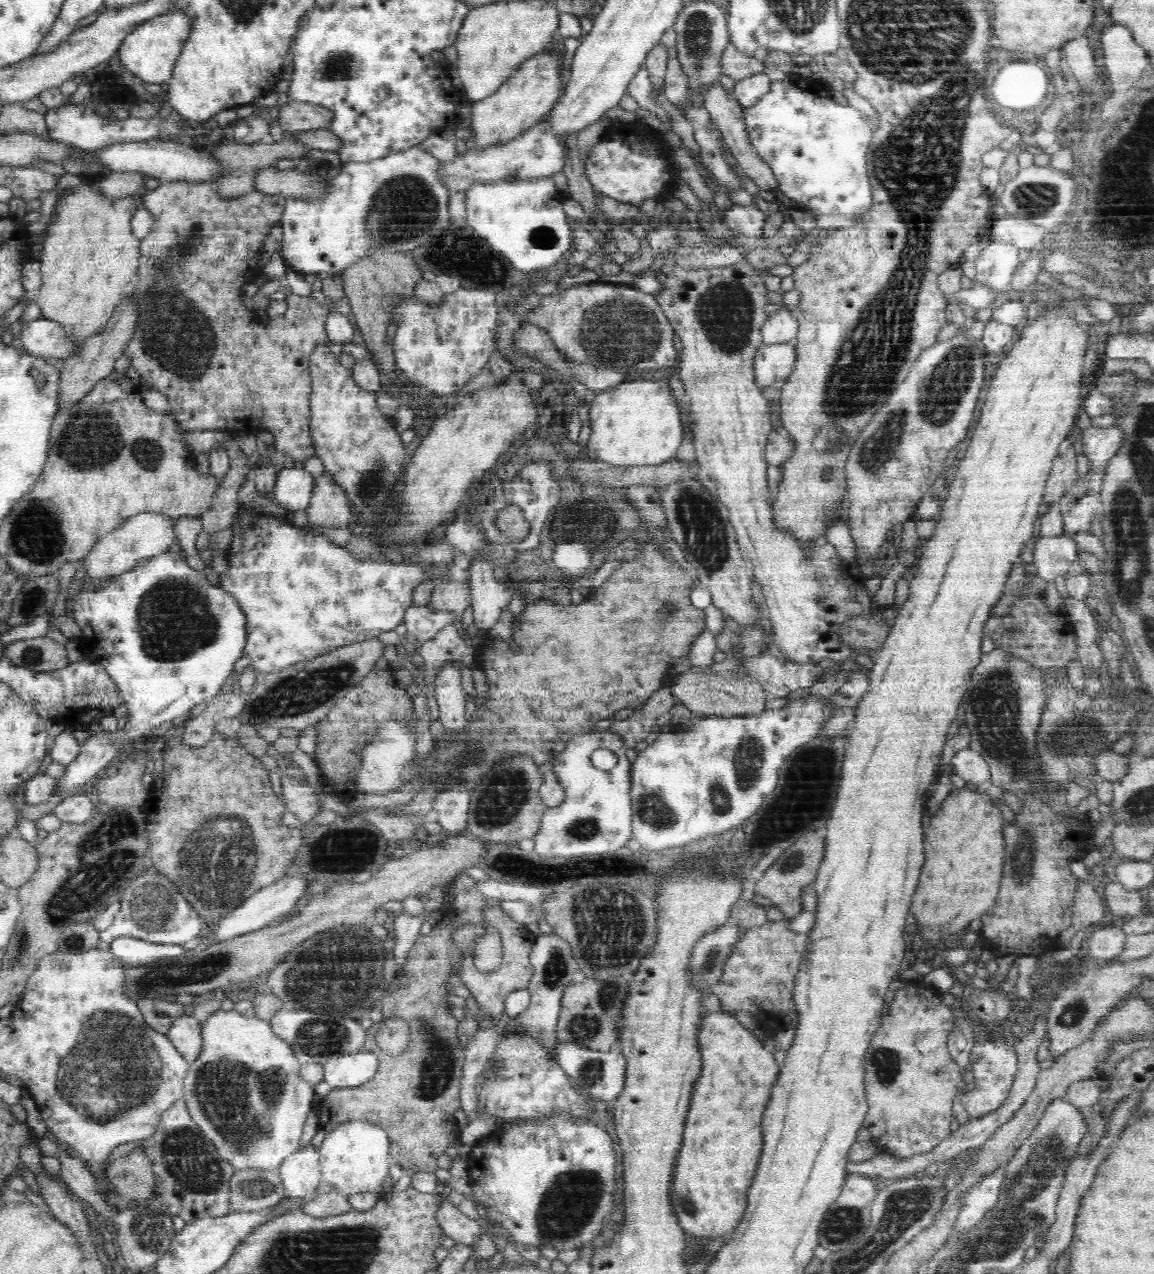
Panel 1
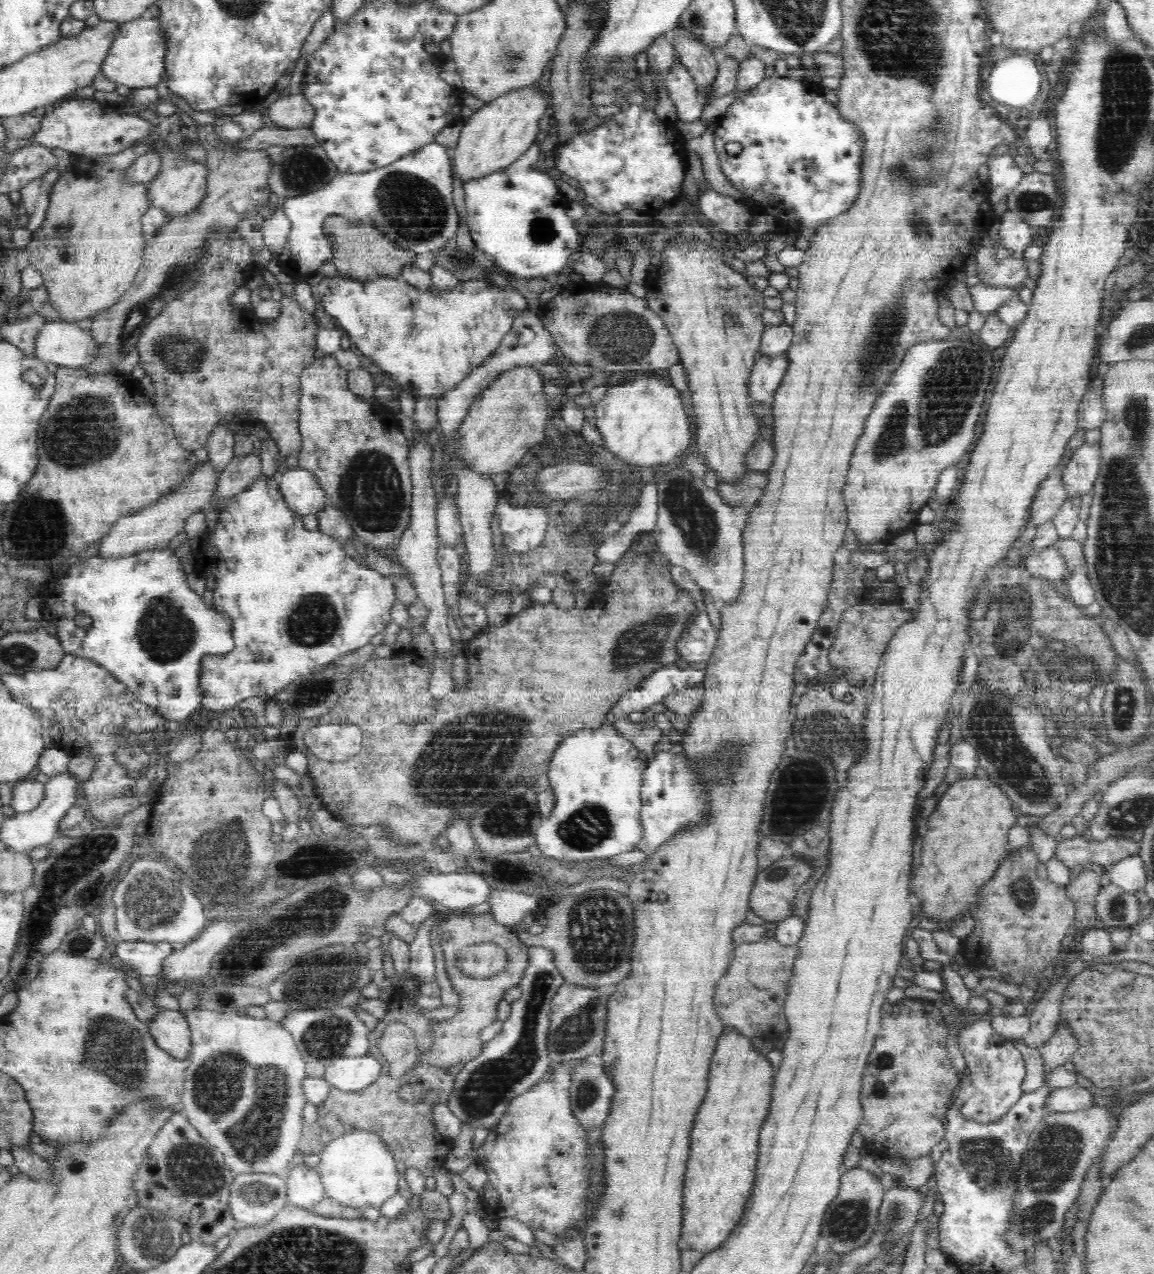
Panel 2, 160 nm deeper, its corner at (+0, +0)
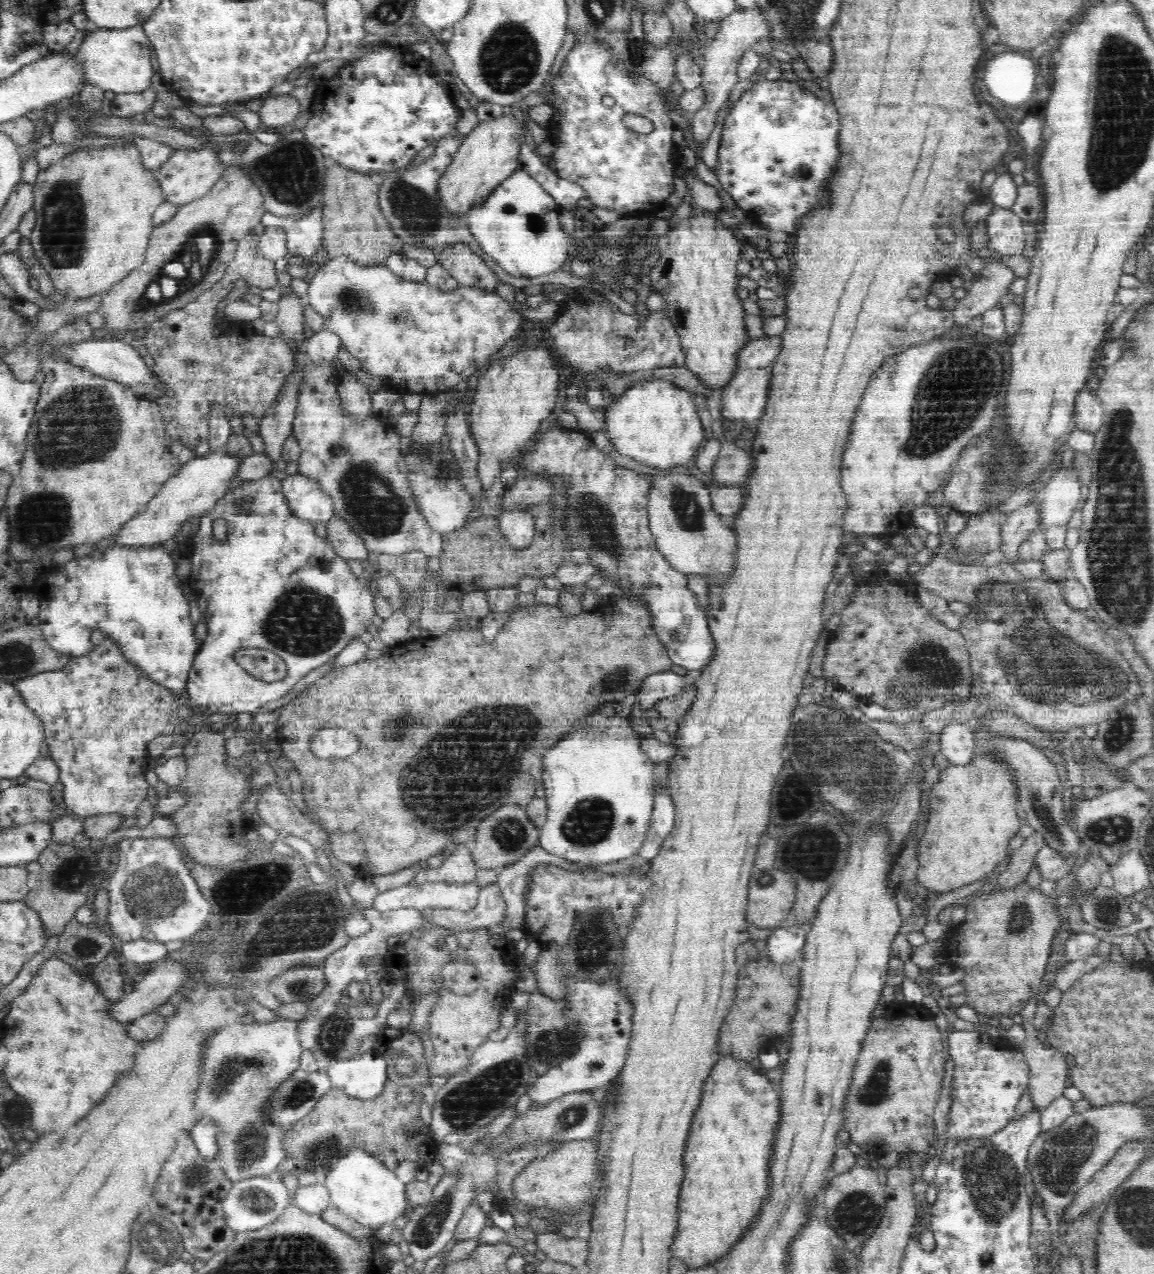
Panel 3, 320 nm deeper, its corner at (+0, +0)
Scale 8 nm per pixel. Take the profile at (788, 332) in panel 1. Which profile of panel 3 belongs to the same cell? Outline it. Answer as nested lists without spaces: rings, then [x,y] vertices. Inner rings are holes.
[[[781,335],[762,336],[749,341],[740,352],[741,369],[766,368],[771,366],[781,349]]]

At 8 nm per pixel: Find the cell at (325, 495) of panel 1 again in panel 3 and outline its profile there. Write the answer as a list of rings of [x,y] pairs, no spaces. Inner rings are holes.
[[[334,516],[327,526],[326,540],[334,548],[335,554],[344,559],[367,563],[372,557],[365,543],[350,526],[338,516]]]

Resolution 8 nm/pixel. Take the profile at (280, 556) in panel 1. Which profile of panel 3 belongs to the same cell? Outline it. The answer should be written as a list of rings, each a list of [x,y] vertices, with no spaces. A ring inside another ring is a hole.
[[[270,474],[258,478],[258,480],[243,481],[233,485],[231,489],[218,500],[212,510],[207,511],[200,517],[198,531],[189,537],[192,542],[192,546],[190,546],[190,548],[192,548],[192,558],[190,558],[192,561],[191,576],[192,580],[194,580],[194,590],[198,590],[199,597],[206,600],[206,609],[202,613],[202,616],[206,621],[208,632],[204,639],[204,644],[201,644],[200,652],[196,654],[196,660],[192,665],[192,670],[189,672],[186,697],[187,702],[198,706],[198,710],[202,711],[202,714],[218,714],[218,712],[237,715],[240,714],[240,712],[249,712],[252,714],[257,711],[258,708],[264,706],[264,704],[286,696],[311,670],[328,662],[332,662],[356,634],[366,632],[366,624],[370,624],[370,620],[374,618],[374,598],[372,598],[372,592],[370,592],[364,584],[360,584],[360,582],[356,580],[356,576],[350,572],[350,568],[348,568],[348,564],[346,564],[346,559],[335,554],[335,550],[328,543],[328,540],[316,535],[314,525],[308,520],[301,520],[292,513],[281,486],[281,480]],[[218,518],[225,520],[228,526],[228,534],[226,534],[224,540],[216,540],[216,538],[212,536],[213,522]],[[251,648],[271,651],[275,656],[280,656],[280,658],[286,662],[287,666],[285,678],[268,683],[249,676],[249,674],[235,662],[235,654],[242,649]]]

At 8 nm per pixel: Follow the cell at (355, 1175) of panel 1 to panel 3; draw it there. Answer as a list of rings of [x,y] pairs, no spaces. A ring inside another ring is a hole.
[[[351,1148],[336,1156],[325,1174],[323,1184],[328,1189],[332,1206],[372,1231],[393,1224],[407,1213],[405,1184],[382,1160],[364,1148]]]

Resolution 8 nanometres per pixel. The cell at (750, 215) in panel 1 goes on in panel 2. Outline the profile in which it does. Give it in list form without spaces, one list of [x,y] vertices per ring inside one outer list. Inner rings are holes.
[[[711,188],[699,195],[699,210],[707,219],[711,220],[712,225],[732,234],[732,239],[740,231],[748,230],[749,222],[753,215],[752,211],[743,207],[742,203],[738,202],[736,199],[714,192]]]

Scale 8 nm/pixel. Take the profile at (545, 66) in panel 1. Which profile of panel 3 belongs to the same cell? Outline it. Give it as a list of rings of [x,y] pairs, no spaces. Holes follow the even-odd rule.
[[[508,116],[500,120],[482,122],[476,130],[471,130],[470,134],[461,140],[452,164],[448,166],[439,183],[439,196],[448,211],[459,218],[465,218],[474,201],[481,201],[506,177],[510,177],[516,168],[519,168],[520,140],[522,122]]]

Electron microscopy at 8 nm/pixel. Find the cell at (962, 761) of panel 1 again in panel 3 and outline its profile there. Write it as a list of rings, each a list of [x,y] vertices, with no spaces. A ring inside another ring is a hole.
[[[968,723],[951,724],[939,732],[940,752],[953,765],[967,765],[975,756],[975,748],[975,736]]]

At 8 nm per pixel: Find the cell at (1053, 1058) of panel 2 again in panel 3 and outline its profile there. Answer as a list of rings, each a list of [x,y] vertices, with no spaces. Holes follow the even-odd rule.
[[[1023,1022],[1022,1026],[1027,1034],[1027,1050],[1024,1052],[1024,1057],[1031,1070],[1030,1100],[1041,1112],[1063,1094],[1071,1059],[1053,1046],[1042,1045],[1031,1022]]]

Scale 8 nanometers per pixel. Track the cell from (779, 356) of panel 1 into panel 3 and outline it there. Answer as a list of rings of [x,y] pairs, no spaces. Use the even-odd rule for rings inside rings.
[[[770,366],[766,368],[744,368],[736,372],[736,376],[727,384],[723,392],[724,415],[728,420],[736,424],[754,424],[765,411],[765,404],[768,394],[769,380],[773,370]]]

